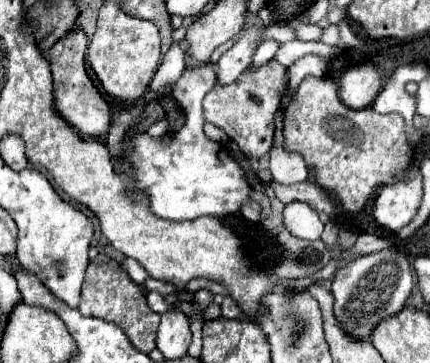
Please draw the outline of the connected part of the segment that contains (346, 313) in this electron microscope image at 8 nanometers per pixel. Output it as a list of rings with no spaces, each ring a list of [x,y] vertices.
[[[384,249],[372,255],[364,255],[348,263],[340,269],[332,279],[332,295],[334,295],[334,315],[340,323],[340,329],[354,339],[370,341],[374,327],[386,319],[402,311],[410,291],[412,291],[412,271],[408,259],[394,251]]]

